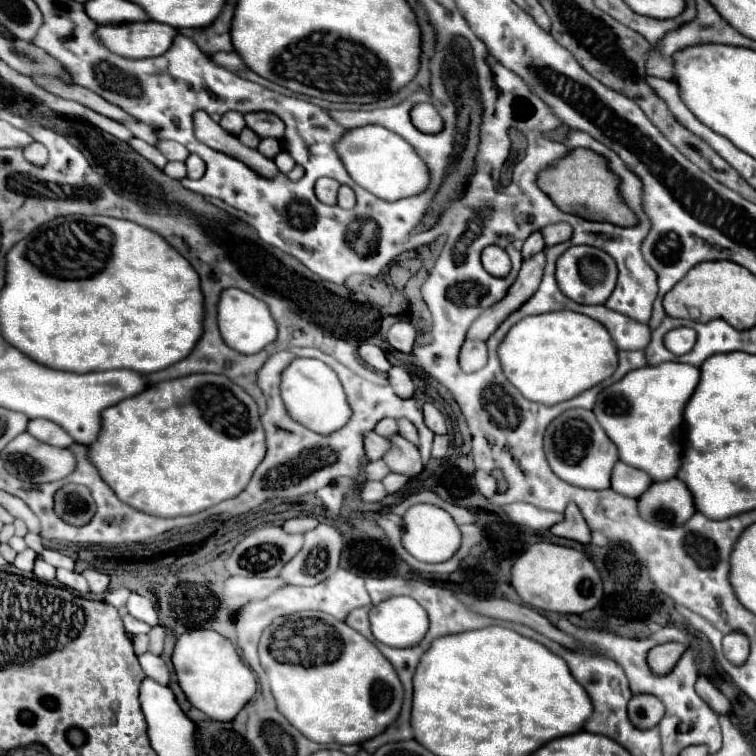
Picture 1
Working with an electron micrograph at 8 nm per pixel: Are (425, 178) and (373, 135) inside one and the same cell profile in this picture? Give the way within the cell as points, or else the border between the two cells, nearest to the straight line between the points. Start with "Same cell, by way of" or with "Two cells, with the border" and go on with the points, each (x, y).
Same cell, by way of (393, 165)

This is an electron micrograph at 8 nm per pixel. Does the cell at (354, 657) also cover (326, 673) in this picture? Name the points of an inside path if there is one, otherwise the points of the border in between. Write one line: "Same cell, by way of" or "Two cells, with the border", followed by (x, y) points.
Same cell, by way of (340, 669)

